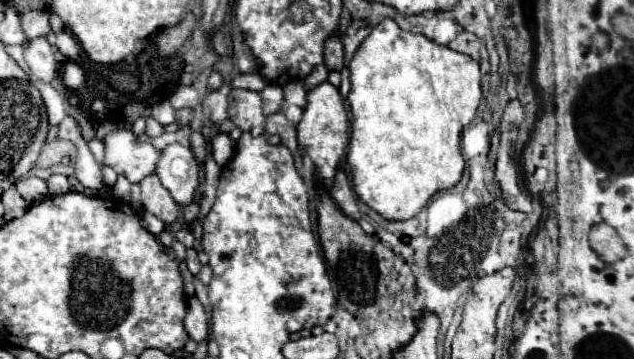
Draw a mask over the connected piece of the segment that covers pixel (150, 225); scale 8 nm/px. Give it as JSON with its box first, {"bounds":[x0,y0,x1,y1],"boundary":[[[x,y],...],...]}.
{"bounds":[142,212,164,236],"boundary":[[[144,212],[144,214],[142,214],[142,222],[144,222],[146,230],[150,230],[150,232],[156,234],[156,236],[164,230],[164,224],[162,224],[158,218],[154,218],[150,212]]]}

